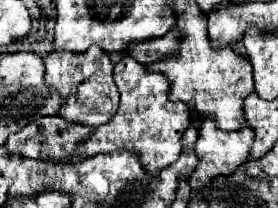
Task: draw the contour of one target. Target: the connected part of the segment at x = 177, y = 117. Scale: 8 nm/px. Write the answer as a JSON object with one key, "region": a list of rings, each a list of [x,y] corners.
{"region":[[[124,56],[114,66],[114,82],[120,90],[120,108],[110,118],[110,122],[98,126],[90,140],[74,152],[72,160],[80,156],[92,156],[100,152],[132,150],[140,154],[142,166],[150,174],[158,174],[162,168],[178,160],[182,152],[182,134],[190,126],[188,106],[182,102],[172,102],[168,98],[168,80],[160,72],[148,72],[132,56]]]}

